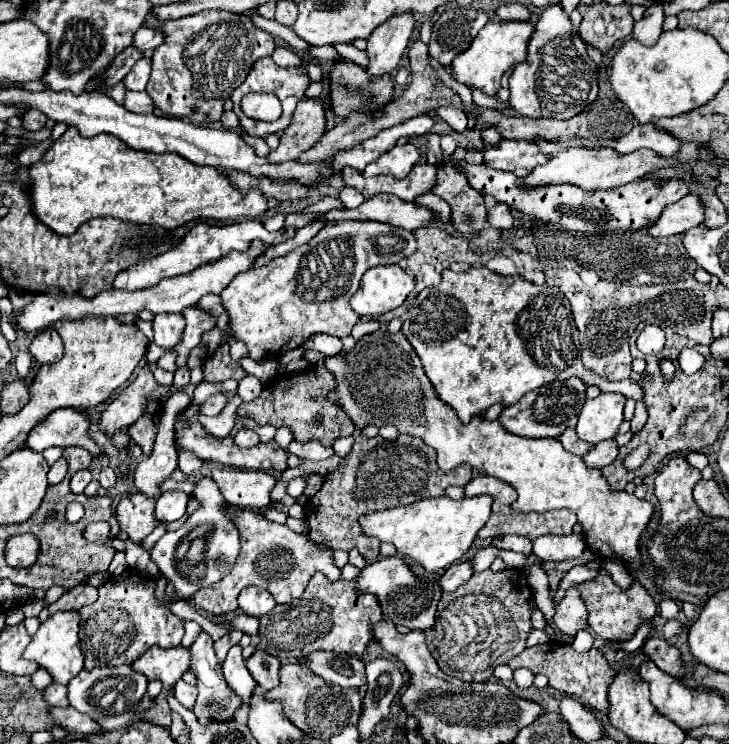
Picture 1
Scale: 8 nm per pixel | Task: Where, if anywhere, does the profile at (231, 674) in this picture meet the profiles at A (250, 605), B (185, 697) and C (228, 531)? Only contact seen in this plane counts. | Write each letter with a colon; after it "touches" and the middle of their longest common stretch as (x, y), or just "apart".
A: apart
B: apart
C: apart

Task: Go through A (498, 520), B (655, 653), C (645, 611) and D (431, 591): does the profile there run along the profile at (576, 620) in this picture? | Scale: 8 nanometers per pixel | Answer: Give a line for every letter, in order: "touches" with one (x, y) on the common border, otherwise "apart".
A: apart
B: apart
C: touches (583, 603)
D: apart

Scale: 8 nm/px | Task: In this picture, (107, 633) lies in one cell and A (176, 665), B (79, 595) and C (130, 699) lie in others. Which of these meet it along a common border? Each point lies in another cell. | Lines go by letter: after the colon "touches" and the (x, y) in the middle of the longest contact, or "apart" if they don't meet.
A: touches (152, 647)
B: touches (91, 603)
C: touches (106, 666)

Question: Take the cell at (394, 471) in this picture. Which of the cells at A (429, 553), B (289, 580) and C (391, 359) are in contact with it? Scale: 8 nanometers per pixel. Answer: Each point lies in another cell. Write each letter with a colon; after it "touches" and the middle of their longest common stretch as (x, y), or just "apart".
A: touches (396, 506)
B: touches (311, 539)
C: touches (436, 453)

